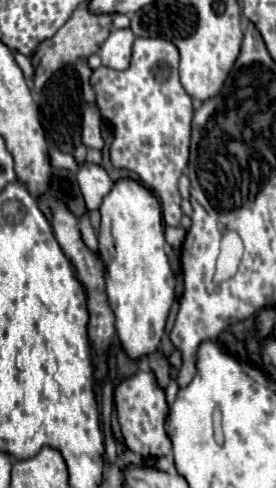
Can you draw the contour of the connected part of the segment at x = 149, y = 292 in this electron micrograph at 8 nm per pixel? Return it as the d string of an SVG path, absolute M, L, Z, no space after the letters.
M124 177L114 181L100 205L102 225L98 231L100 257L106 271L106 293L116 315L116 333L122 349L140 359L158 349L168 311L174 301L176 279L164 253L164 229L160 203L142 183Z

